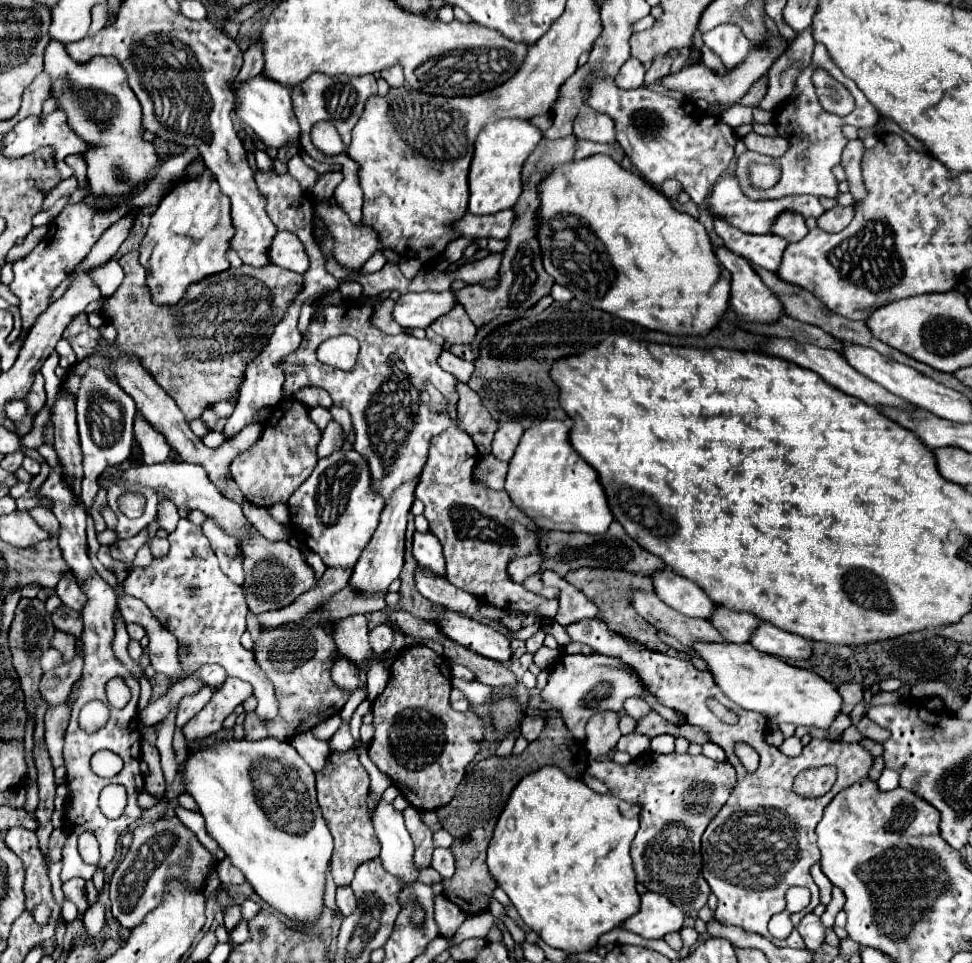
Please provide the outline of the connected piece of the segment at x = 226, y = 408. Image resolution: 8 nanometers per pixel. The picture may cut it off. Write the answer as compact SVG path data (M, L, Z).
M241 379L241 383L239 383L239 389L237 389L237 393L235 395L231 395L231 401L219 401L213 409L215 409L215 413L221 417L221 419L227 419L229 415L231 415L231 411L233 411L233 407L235 407L235 403L237 403L237 397L239 397L239 391L241 391L241 385L243 385L243 379Z

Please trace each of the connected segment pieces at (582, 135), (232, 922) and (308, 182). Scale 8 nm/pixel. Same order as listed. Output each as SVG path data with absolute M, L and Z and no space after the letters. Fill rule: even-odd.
M583 105L579 109L573 133L577 135L577 139L589 139L589 141L595 141L595 143L617 145L613 119L609 115L595 111L593 107L587 107L587 105Z
M231 905L227 911L225 911L225 929L227 929L227 933L231 935L233 933L233 929L237 927L237 923L243 919L243 915L241 915L241 907L239 905Z
M293 155L293 157L289 159L287 167L289 167L289 173L301 183L301 187L311 193L311 187L313 187L313 183L317 181L317 173L315 173L311 167L307 167L299 155Z

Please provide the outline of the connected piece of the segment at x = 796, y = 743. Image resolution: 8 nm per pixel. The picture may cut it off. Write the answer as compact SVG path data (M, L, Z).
M789 737L789 739L785 739L783 741L783 745L779 747L785 755L789 755L789 757L797 757L799 753L801 753L801 749L803 749L803 743L801 743L801 739L799 737Z

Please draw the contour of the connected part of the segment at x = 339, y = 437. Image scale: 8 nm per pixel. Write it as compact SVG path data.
M331 421L331 423L327 425L327 429L321 433L321 441L319 441L319 445L317 445L317 457L323 459L323 457L335 453L337 449L341 449L343 441L345 441L343 429L341 429L335 421Z

